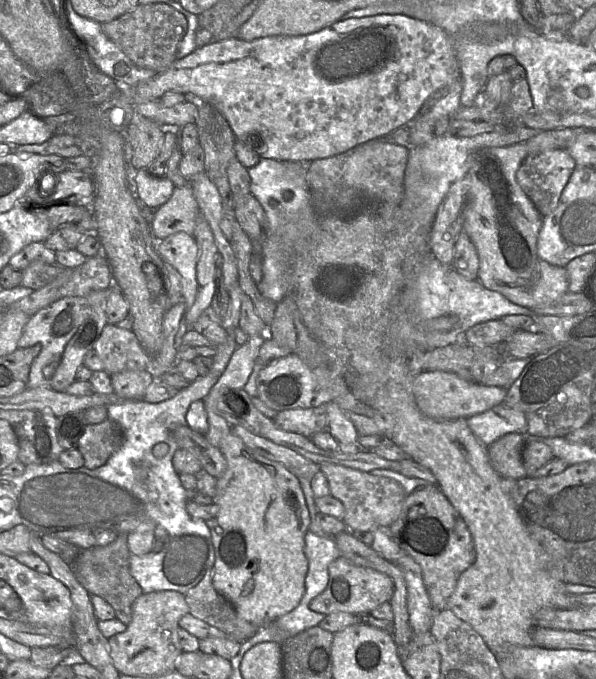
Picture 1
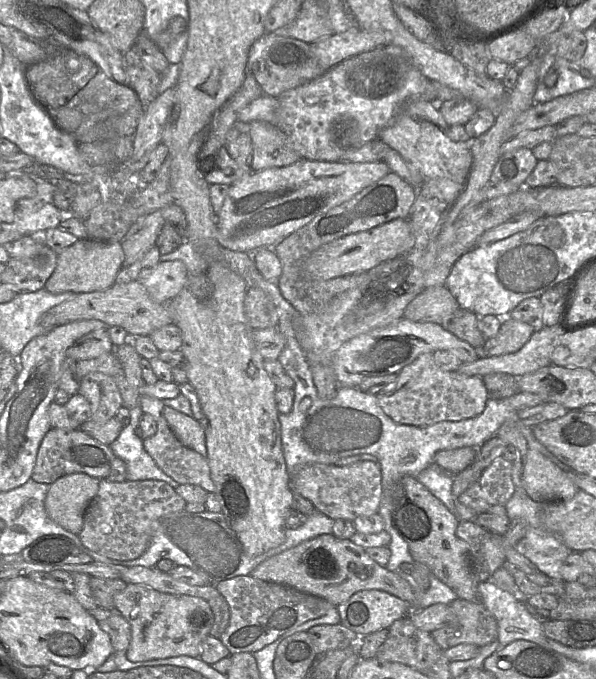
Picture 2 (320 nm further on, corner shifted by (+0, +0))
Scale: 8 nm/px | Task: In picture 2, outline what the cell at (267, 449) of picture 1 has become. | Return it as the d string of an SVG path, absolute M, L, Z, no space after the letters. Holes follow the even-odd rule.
M365 460L345 466L304 465L290 478L292 491L310 500L316 510L334 520L353 522L358 516L371 516L379 512L382 494L381 469L374 461Z

